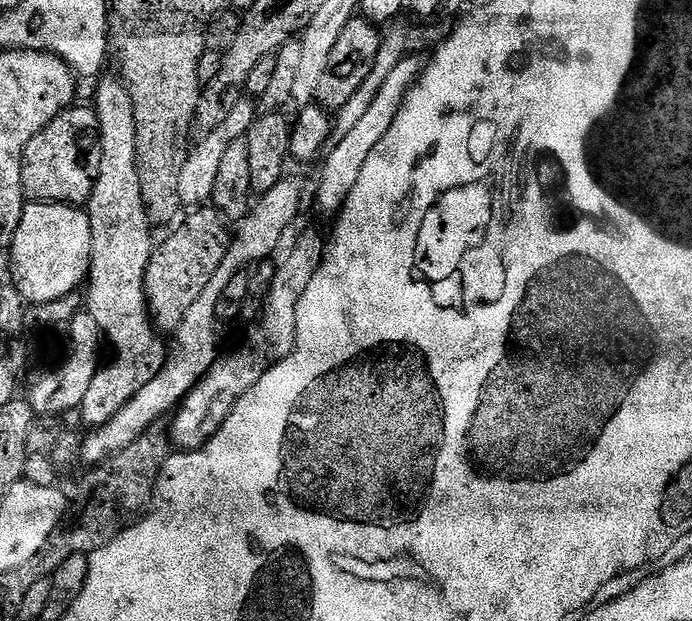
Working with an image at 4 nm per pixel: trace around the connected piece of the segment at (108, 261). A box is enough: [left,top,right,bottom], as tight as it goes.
[78,74,166,426]

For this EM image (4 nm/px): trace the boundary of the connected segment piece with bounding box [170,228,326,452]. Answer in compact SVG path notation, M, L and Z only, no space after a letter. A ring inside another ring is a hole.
M308 228L292 244L292 249L275 261L274 282L262 301L260 324L252 324L244 341L233 352L225 351L212 369L191 388L171 417L170 440L177 449L196 452L209 444L234 410L234 406L251 388L257 387L269 370L296 349L296 310L302 290L310 284L326 247L325 233Z

